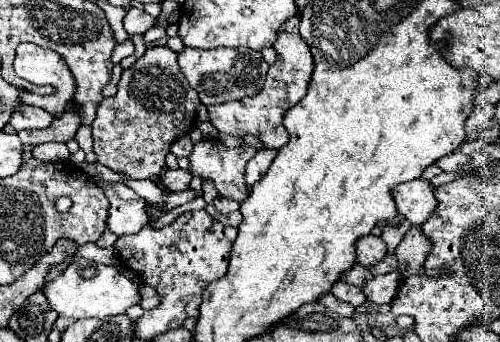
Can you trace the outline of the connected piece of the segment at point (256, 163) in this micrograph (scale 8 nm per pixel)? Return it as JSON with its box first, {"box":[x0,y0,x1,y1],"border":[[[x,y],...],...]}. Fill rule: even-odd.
{"box":[246,148,276,186],"border":[[[268,148],[258,150],[246,164],[246,184],[252,186],[254,182],[258,182],[268,172],[274,158],[276,158],[276,150],[268,150]]]}

